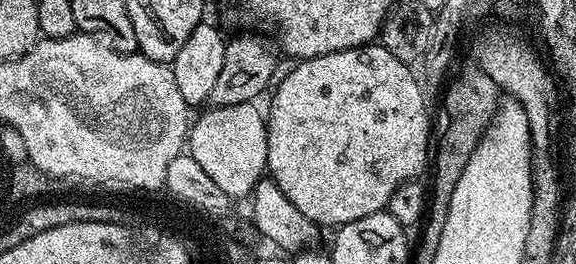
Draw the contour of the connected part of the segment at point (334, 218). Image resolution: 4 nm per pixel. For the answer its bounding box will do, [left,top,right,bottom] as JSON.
[265,42,433,226]

